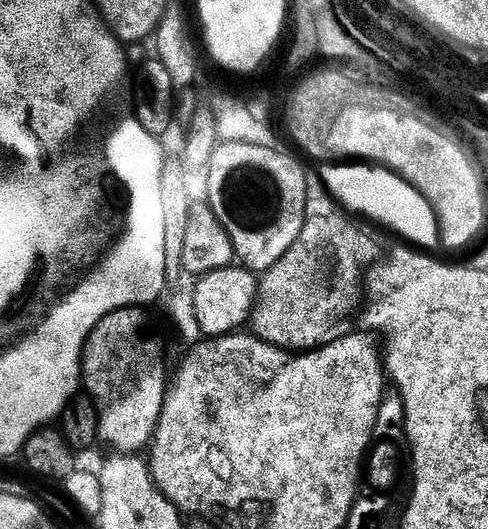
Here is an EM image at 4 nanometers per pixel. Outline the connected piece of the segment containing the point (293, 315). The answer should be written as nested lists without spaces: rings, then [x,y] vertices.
[[[309,217],[290,252],[266,271],[254,311],[255,337],[281,350],[307,352],[353,333],[352,321],[366,302],[366,271],[377,258],[375,240],[348,218]]]

